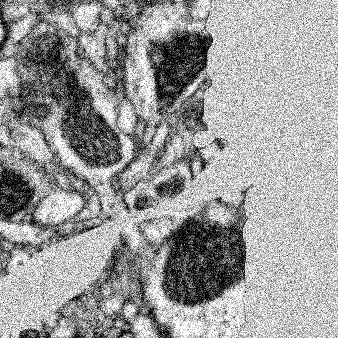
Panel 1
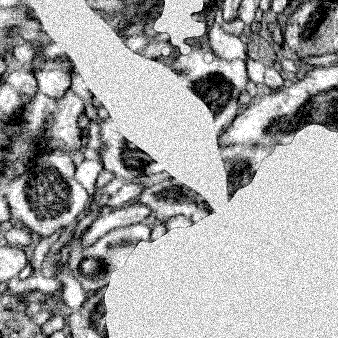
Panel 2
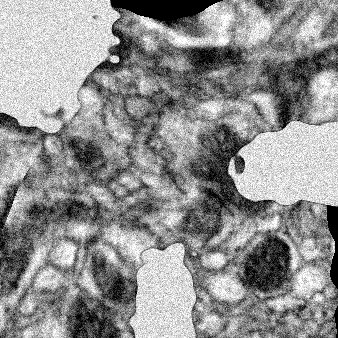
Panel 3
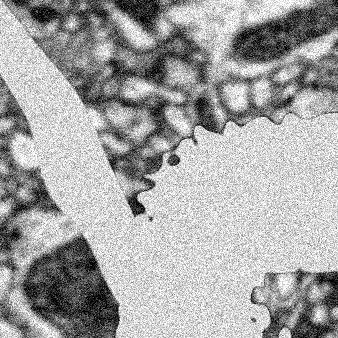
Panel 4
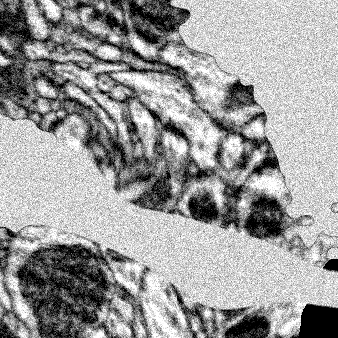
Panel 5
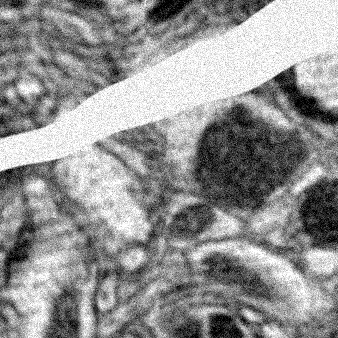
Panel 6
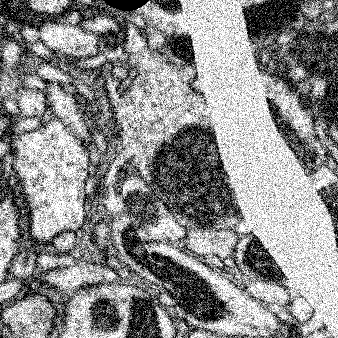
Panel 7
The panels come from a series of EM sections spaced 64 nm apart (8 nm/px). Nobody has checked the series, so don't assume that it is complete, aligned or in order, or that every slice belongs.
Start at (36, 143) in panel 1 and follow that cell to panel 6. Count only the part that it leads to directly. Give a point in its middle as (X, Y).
(265, 219)

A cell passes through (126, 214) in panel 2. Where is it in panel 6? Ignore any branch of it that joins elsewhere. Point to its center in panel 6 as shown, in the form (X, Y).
(236, 268)

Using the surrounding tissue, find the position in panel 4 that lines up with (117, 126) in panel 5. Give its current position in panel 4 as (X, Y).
(141, 136)

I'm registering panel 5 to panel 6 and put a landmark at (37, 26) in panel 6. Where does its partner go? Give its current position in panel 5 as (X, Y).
(55, 59)

